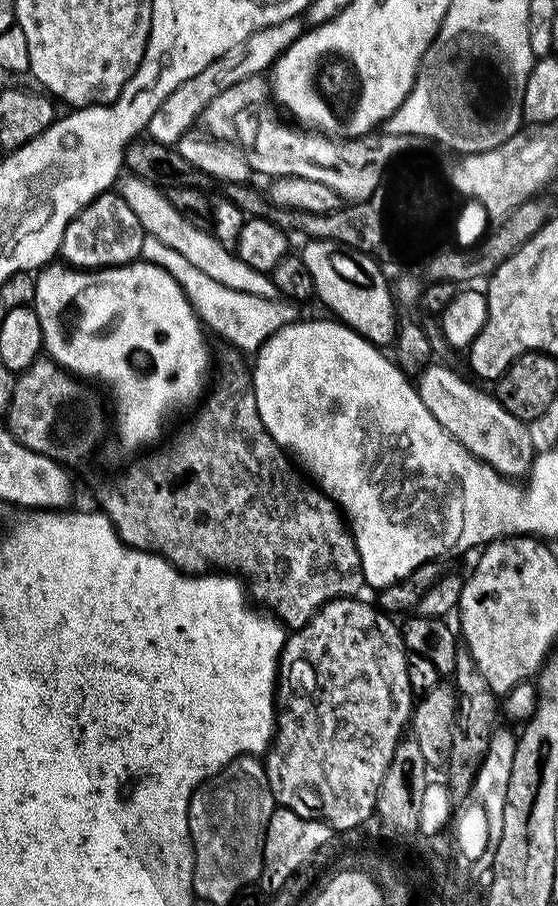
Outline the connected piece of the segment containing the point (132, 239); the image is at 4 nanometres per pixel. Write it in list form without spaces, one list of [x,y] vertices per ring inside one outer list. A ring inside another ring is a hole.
[[[109,190],[93,198],[84,208],[81,208],[75,219],[67,221],[64,237],[58,249],[59,255],[69,260],[71,267],[76,270],[99,270],[102,268],[118,268],[122,264],[131,264],[143,253],[146,233],[130,206],[120,196],[119,191]]]

